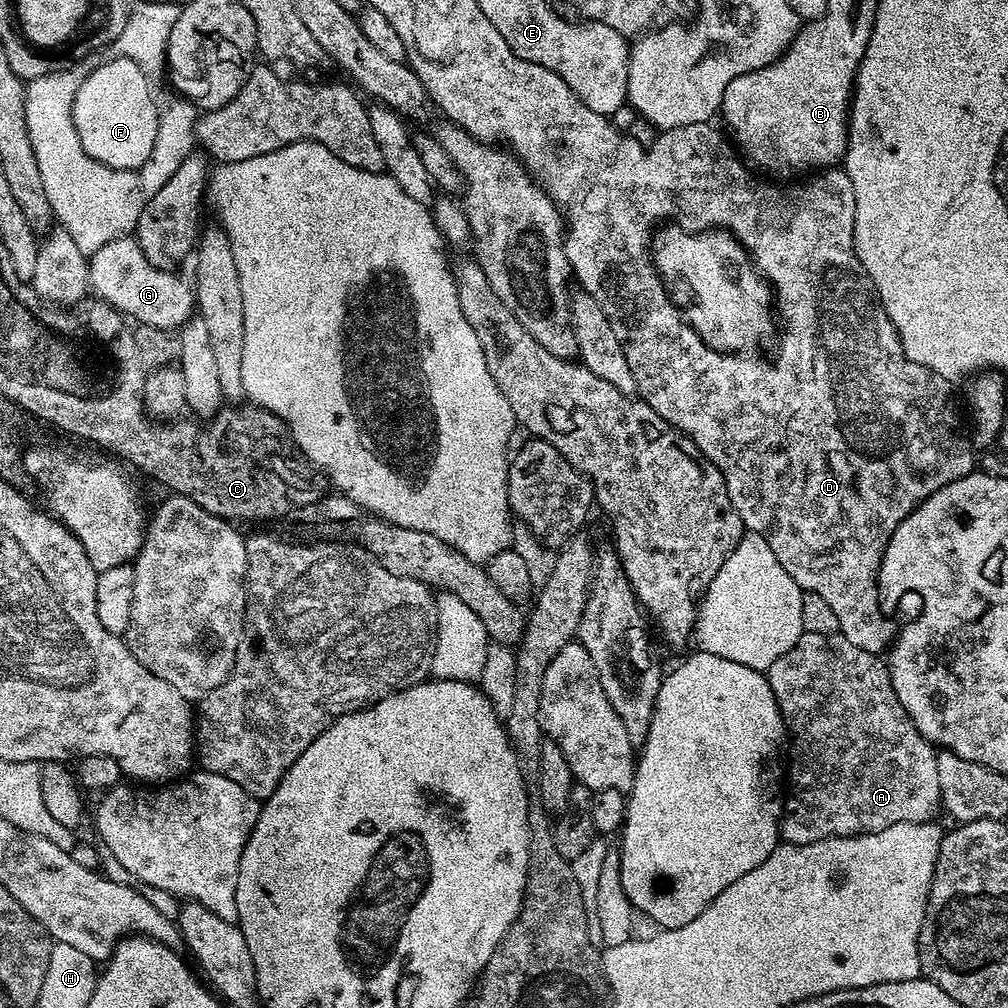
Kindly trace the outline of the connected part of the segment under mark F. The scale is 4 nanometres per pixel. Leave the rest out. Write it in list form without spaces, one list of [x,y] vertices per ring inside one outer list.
[[[113,57],[99,63],[83,80],[73,102],[72,116],[80,145],[108,168],[140,168],[154,148],[158,132],[158,104],[150,92],[145,69],[132,59]]]

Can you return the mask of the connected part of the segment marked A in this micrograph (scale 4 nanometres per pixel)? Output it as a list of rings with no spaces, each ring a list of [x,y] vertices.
[[[805,632],[798,638],[798,642],[782,658],[778,658],[766,669],[770,682],[770,690],[774,690],[774,698],[780,707],[784,719],[786,740],[792,744],[792,761],[786,764],[786,795],[782,800],[782,815],[780,817],[780,835],[785,843],[808,845],[810,842],[831,840],[835,836],[861,836],[867,832],[881,832],[886,826],[910,824],[924,826],[933,819],[932,816],[941,807],[940,791],[938,790],[938,762],[937,749],[914,726],[910,714],[898,702],[898,694],[894,694],[894,686],[890,682],[887,663],[877,653],[858,650],[854,642],[850,642],[842,635],[827,636]]]

